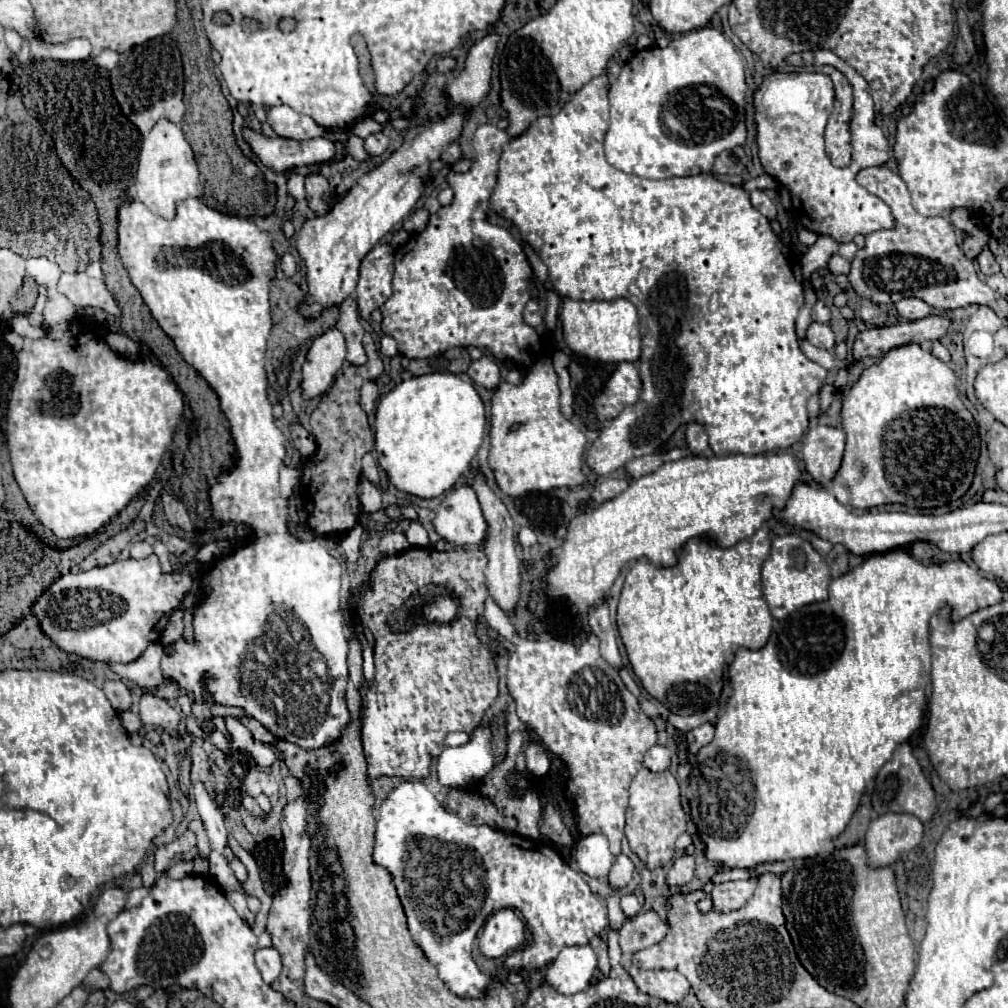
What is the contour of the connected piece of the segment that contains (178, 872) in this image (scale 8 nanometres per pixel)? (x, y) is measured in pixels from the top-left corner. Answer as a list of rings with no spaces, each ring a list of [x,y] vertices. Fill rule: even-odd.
[[[187,860],[187,862],[177,862],[177,864],[173,864],[173,866],[167,870],[167,876],[169,876],[169,878],[185,878],[185,876],[191,874],[191,870],[193,870],[193,862],[191,862],[191,860]]]

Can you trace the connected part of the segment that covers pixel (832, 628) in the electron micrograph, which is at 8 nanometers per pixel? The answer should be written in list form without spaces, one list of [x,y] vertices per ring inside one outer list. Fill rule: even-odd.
[[[891,550],[885,554],[873,554],[861,566],[849,570],[845,576],[831,580],[827,602],[803,606],[799,612],[795,612],[787,620],[775,622],[771,638],[763,648],[759,648],[759,650],[739,648],[735,652],[735,660],[729,666],[729,680],[733,686],[733,696],[727,702],[727,710],[719,716],[719,720],[715,724],[713,740],[717,742],[717,746],[723,752],[735,754],[737,758],[743,758],[747,762],[747,766],[751,766],[751,774],[755,774],[755,810],[753,810],[749,822],[745,824],[743,832],[733,840],[701,832],[699,836],[705,844],[705,858],[711,862],[717,862],[721,866],[727,866],[727,868],[753,868],[757,864],[767,864],[767,862],[785,862],[785,860],[817,856],[825,842],[837,838],[845,830],[853,812],[859,806],[859,800],[861,800],[861,794],[863,794],[867,782],[893,756],[893,750],[903,740],[907,740],[915,730],[921,728],[923,708],[925,708],[925,686],[929,680],[929,672],[932,670],[929,618],[935,614],[935,610],[939,610],[945,604],[951,604],[953,620],[959,620],[979,608],[993,606],[1001,600],[1003,600],[1003,590],[997,586],[997,582],[981,576],[979,572],[975,572],[975,568],[971,568],[963,560],[925,566],[923,562],[915,560],[905,550]]]

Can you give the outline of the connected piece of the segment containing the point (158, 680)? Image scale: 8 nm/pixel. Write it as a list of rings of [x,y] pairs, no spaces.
[[[153,642],[137,660],[119,664],[119,676],[125,680],[133,680],[145,690],[157,690],[161,684],[165,684],[165,678],[159,668],[163,654],[163,646],[159,642]]]

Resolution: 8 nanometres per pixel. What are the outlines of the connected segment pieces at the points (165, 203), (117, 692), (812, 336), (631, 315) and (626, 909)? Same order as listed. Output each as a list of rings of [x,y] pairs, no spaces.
[[[157,122],[151,134],[143,140],[139,166],[137,166],[137,200],[141,200],[153,214],[173,220],[175,206],[187,198],[201,198],[201,184],[199,184],[199,170],[193,160],[193,150],[187,144],[181,126],[173,122]]]
[[[107,680],[103,684],[103,692],[117,712],[123,712],[123,710],[131,708],[131,692],[121,680]]]
[[[813,322],[809,328],[807,328],[807,340],[817,346],[817,348],[825,348],[825,350],[833,350],[835,348],[835,334],[833,330],[829,328],[829,324],[819,324],[819,322]]]
[[[565,298],[561,306],[561,324],[565,344],[573,354],[601,362],[639,362],[641,356],[641,332],[637,308],[625,300],[603,300],[603,302],[575,302]]]
[[[625,894],[623,898],[621,898],[621,910],[623,910],[623,914],[627,916],[627,918],[633,918],[637,912],[639,912],[639,900],[633,896],[633,894]]]

